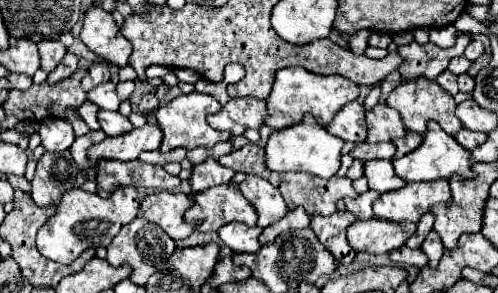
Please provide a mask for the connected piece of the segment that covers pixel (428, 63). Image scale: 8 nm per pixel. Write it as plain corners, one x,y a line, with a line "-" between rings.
459,33
457,43
451,49
441,49
433,43
401,45
399,51
397,51
403,57
403,65
401,65
399,73
405,81
415,81
419,77
425,77
425,79
433,81
441,71
447,69
447,65
453,57
463,55
469,41
471,41
469,33

